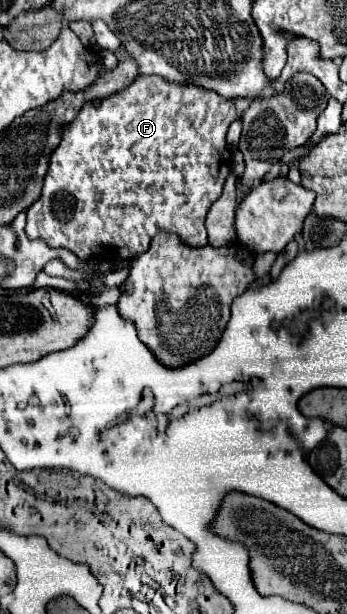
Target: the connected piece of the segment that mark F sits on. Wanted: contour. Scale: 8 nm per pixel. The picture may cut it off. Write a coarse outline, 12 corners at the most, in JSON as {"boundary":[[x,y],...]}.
{"boundary":[[158,75],[84,103],[28,239],[208,245],[232,99]]}

